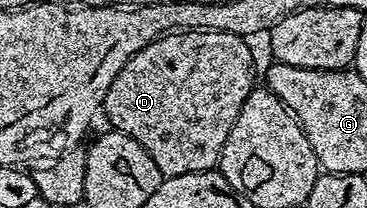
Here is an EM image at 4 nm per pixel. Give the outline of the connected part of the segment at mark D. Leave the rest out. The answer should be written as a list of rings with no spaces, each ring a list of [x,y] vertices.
[[[211,29],[175,31],[167,33],[164,37],[157,37],[152,43],[148,43],[148,47],[144,47],[139,53],[129,57],[126,60],[126,66],[116,75],[116,79],[112,79],[106,97],[102,101],[104,117],[106,113],[107,119],[110,120],[109,128],[124,134],[126,137],[136,139],[136,143],[140,143],[140,147],[144,147],[144,151],[148,151],[152,163],[156,163],[163,178],[184,175],[186,172],[213,170],[218,164],[218,156],[221,155],[224,143],[228,139],[228,131],[240,115],[240,107],[244,103],[244,99],[248,99],[250,90],[256,85],[256,81],[254,81],[254,57],[246,45],[249,44],[245,37],[237,37],[231,33],[221,33]]]

